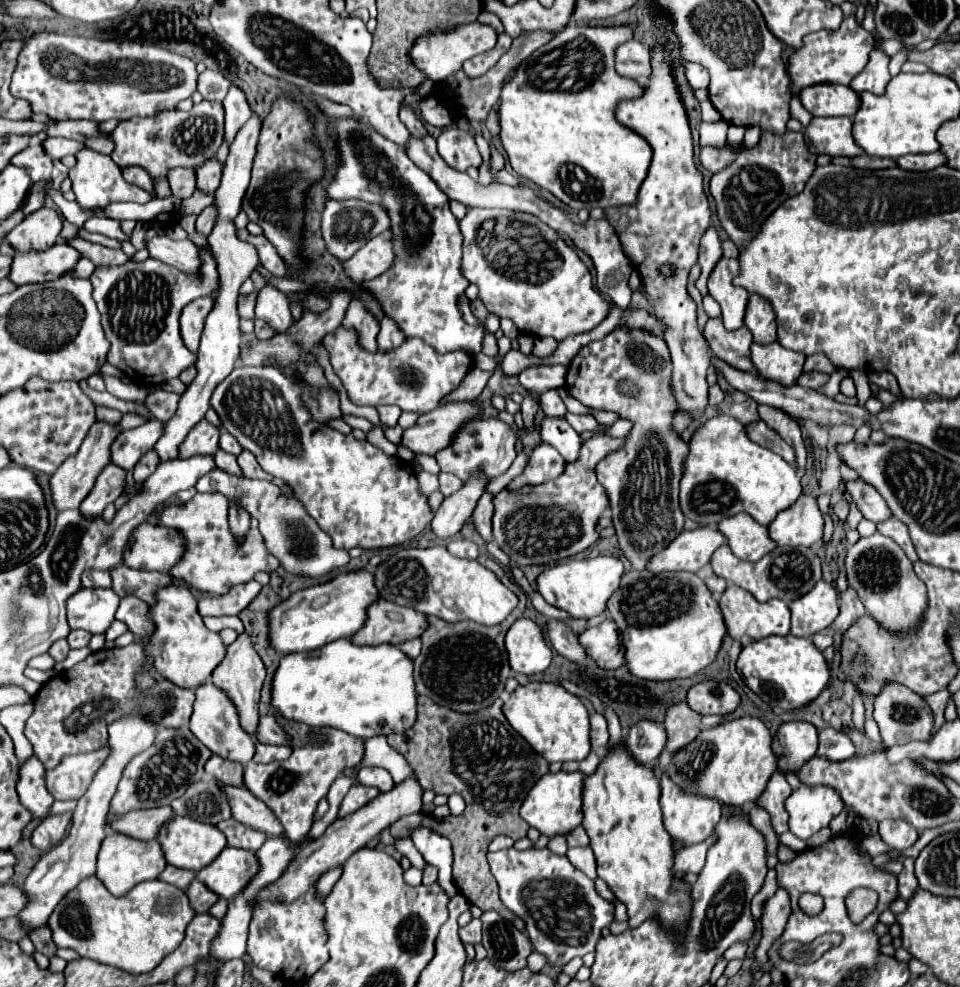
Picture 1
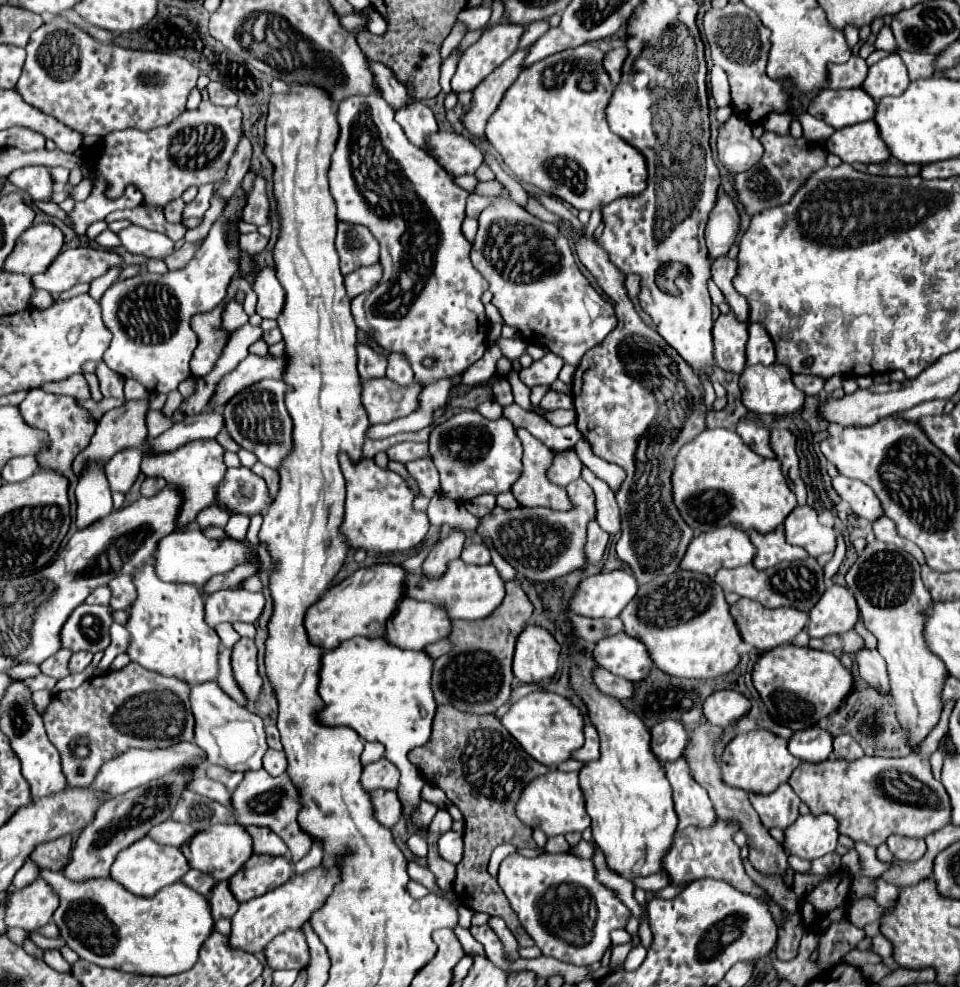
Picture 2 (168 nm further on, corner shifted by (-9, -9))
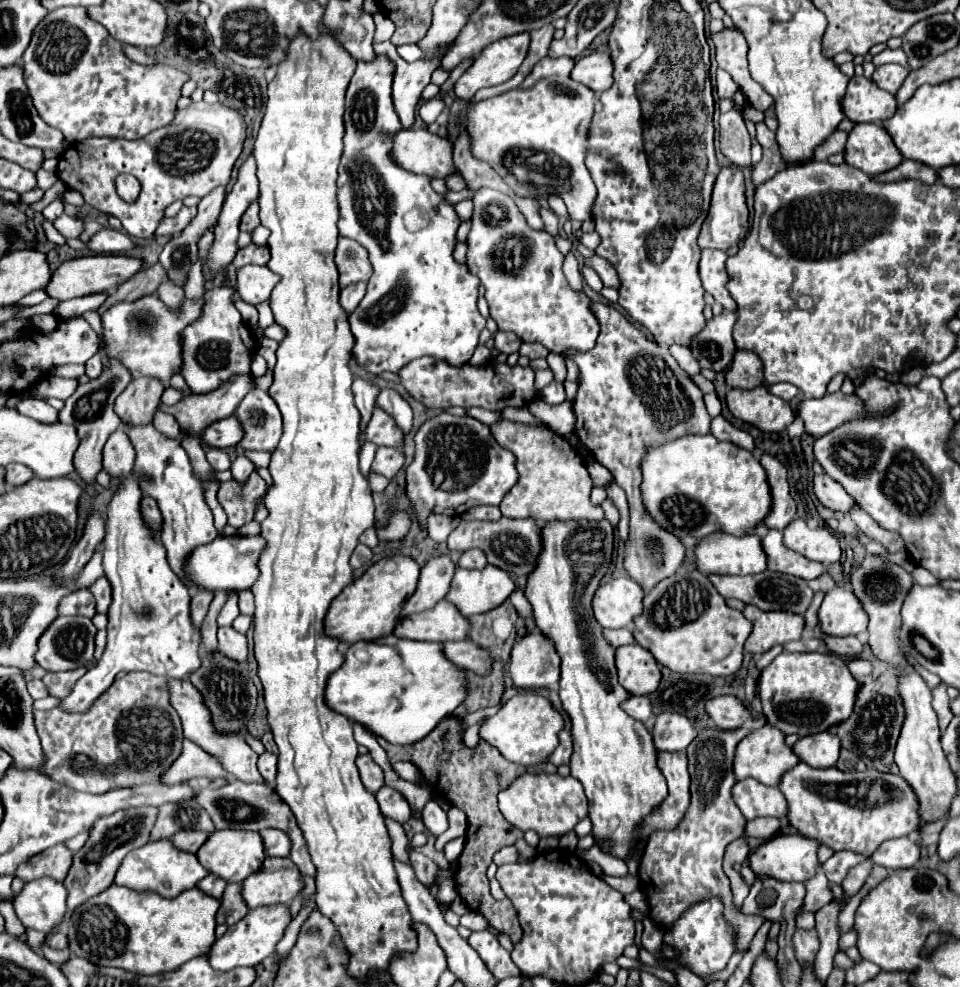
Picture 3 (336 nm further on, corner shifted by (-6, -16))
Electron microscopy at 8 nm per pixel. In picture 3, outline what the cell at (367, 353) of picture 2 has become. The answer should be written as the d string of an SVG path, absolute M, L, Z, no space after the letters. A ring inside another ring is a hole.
M354 378L352 392L354 392L354 404L362 414L362 434L364 434L364 428L366 428L370 416L372 416L372 410L374 410L374 404L376 404L376 396L378 396L380 388L370 384L364 378Z

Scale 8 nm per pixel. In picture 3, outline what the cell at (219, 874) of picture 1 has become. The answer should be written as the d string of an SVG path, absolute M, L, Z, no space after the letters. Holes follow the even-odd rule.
M266 858L258 872L242 882L242 898L248 908L264 904L288 904L302 890L302 874L288 858Z

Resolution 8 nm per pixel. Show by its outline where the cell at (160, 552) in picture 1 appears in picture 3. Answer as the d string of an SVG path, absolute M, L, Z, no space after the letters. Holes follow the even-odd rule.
M218 536L212 540L212 544L204 544L194 548L188 558L184 560L184 572L186 580L208 590L222 590L222 588L234 588L234 590L248 590L258 580L258 568L256 560L264 548L262 536Z

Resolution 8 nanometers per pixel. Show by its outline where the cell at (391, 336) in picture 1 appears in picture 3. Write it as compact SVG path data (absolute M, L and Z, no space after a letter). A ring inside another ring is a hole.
M384 388L384 390L380 390L380 396L378 396L376 404L380 408L384 408L396 420L396 424L400 424L400 428L404 428L404 434L410 432L410 428L412 428L412 408L402 394L398 394L392 388Z

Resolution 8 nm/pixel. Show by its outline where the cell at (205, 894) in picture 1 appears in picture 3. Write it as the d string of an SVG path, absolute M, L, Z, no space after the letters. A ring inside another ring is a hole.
M228 884L224 890L224 896L220 900L220 908L216 914L216 924L236 924L236 920L244 918L248 912L248 906L244 904L240 896L240 884Z

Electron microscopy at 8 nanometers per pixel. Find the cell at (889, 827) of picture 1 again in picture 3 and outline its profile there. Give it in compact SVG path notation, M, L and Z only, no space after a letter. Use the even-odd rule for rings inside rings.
M892 838L880 844L880 848L872 854L872 862L886 866L890 870L912 868L920 858L920 846L910 838Z

